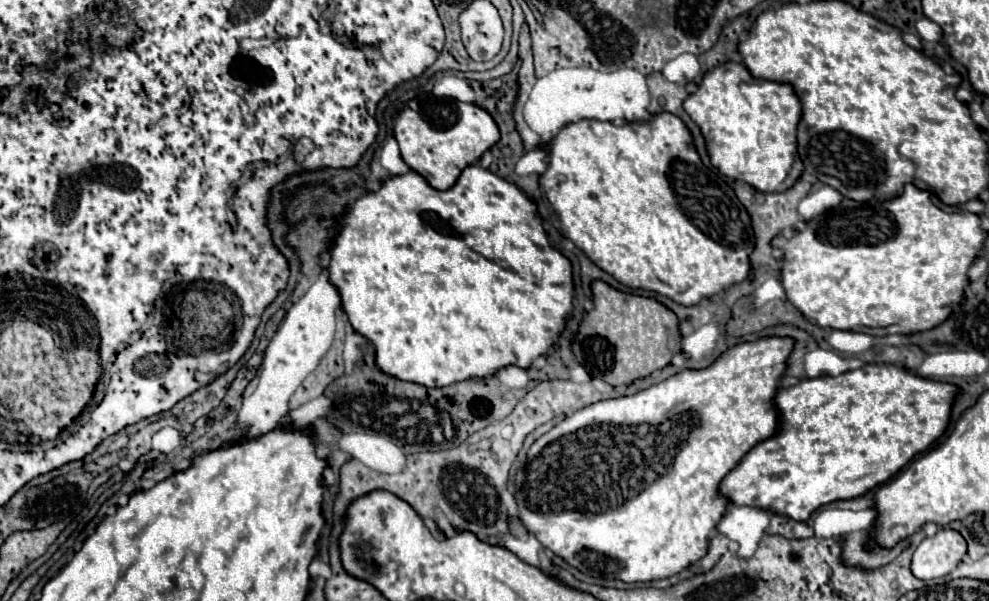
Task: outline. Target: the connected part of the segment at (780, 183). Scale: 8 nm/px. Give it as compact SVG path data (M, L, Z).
M725 62L703 74L697 92L687 96L687 114L701 128L711 164L733 180L743 180L761 192L785 192L803 172L797 154L797 124L801 118L801 102L789 84L759 80L749 74L743 64Z

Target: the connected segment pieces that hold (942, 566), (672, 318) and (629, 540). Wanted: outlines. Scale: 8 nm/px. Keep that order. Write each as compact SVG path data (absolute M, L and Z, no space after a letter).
M941 528L935 536L925 538L917 546L911 562L911 572L921 580L947 576L957 568L965 552L965 538L951 528Z
M603 280L591 282L591 292L593 292L593 310L587 312L587 316L579 324L579 330L571 342L573 354L577 356L579 364L589 372L589 376L601 378L603 382L611 386L629 384L637 378L649 376L653 370L665 368L671 362L671 356L681 350L681 334L677 326L679 324L677 316L655 298L619 292Z
M759 338L755 342L743 342L725 350L711 366L703 370L681 370L675 376L659 384L653 384L633 396L601 400L577 410L573 416L567 416L563 422L559 422L547 434L543 434L539 440L533 442L527 454L527 464L515 474L515 500L519 508L519 520L545 548L563 558L569 566L589 576L599 576L607 580L617 578L623 582L649 582L649 580L669 578L681 572L683 568L705 556L709 544L709 532L715 530L717 522L723 518L727 510L727 500L719 494L721 478L729 470L733 470L757 442L777 432L777 410L773 404L773 396L777 392L777 382L785 372L791 350L793 350L791 338Z

